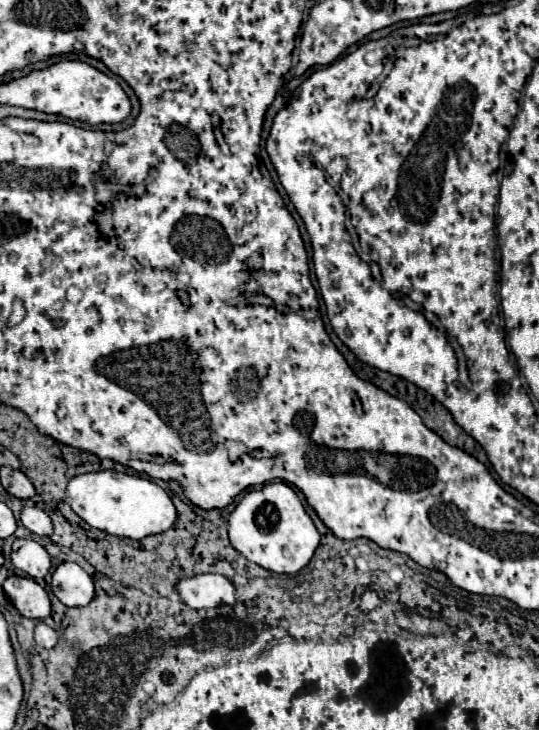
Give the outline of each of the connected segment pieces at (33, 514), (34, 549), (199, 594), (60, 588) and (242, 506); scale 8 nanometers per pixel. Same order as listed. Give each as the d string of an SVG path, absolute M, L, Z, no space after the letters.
M23 507L21 509L21 523L39 537L49 537L53 533L53 523L43 509L37 507Z
M15 539L13 551L11 551L11 561L17 569L25 571L33 579L45 577L51 569L49 553L45 551L43 545L39 545L33 539Z
M217 573L185 577L175 583L179 599L191 609L207 609L235 603L235 587L229 579Z
M61 563L53 573L53 595L67 607L83 607L93 599L93 579L77 563Z
M267 483L261 489L253 489L253 491L245 493L245 497L233 509L233 513L229 517L229 541L241 555L245 555L249 561L261 565L263 569L269 569L275 573L297 573L313 557L313 553L319 545L319 531L317 531L313 519L309 517L309 513L305 511L301 499L287 483Z

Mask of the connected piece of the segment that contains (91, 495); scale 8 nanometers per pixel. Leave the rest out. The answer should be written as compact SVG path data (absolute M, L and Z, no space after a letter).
M93 471L77 475L67 485L67 495L71 499L71 509L87 521L91 527L107 531L117 537L143 539L147 535L167 531L177 517L175 505L163 487L151 479L137 475L117 473L117 471Z

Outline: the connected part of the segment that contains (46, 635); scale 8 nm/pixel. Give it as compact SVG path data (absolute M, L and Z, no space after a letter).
M39 621L37 627L35 627L35 641L37 641L37 645L41 645L45 649L51 649L51 647L57 645L57 633L49 625Z

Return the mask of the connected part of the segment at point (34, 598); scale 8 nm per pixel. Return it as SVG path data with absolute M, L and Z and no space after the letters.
M11 575L3 583L3 591L23 617L45 619L51 613L47 591L39 583L35 583L31 577Z

